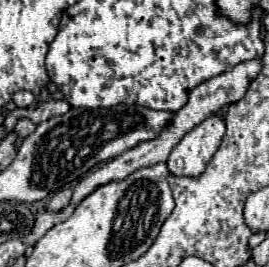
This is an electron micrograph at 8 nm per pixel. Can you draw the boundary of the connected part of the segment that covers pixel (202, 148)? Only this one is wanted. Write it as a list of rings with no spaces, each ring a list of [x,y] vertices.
[[[225,105],[221,111],[213,113],[181,137],[167,159],[167,167],[173,175],[199,177],[203,173],[207,161],[215,155],[225,135],[223,115],[227,113],[227,107],[229,105]]]

